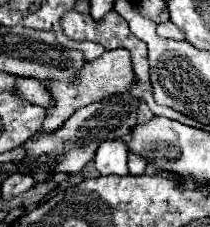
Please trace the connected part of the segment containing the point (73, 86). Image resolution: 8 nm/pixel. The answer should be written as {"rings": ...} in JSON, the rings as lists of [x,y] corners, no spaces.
{"rings":[[[116,48],[110,52],[104,52],[100,58],[86,62],[86,66],[82,68],[80,76],[76,82],[64,84],[64,82],[46,82],[50,94],[54,94],[54,110],[48,110],[46,122],[44,122],[44,130],[46,132],[56,132],[78,108],[88,106],[92,102],[100,102],[106,96],[118,94],[118,92],[126,92],[132,84],[136,82],[134,76],[134,68],[132,68],[132,60],[130,60],[130,52],[126,52],[124,48]]]}

